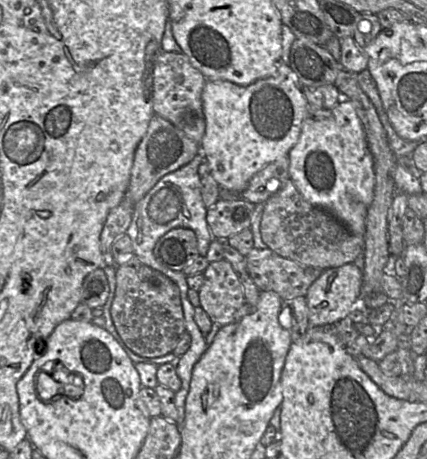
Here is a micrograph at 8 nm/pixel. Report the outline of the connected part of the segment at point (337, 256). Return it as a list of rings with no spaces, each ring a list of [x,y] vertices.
[[[291,178],[283,184],[278,192],[264,202],[260,233],[266,246],[278,255],[302,265],[323,270],[353,263],[364,251],[364,235],[351,233],[329,212],[304,199]]]

